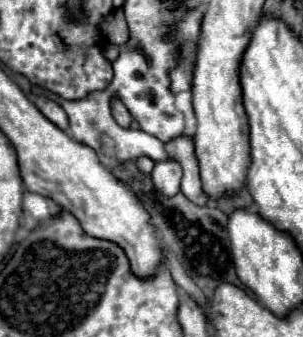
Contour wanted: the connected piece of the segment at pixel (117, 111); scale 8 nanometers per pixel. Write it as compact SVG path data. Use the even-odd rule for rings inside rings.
M113 99L113 103L111 103L111 109L113 109L113 117L115 117L115 121L121 125L121 127L129 127L131 125L131 115L129 115L129 111L127 111L127 107L119 101L119 99Z

